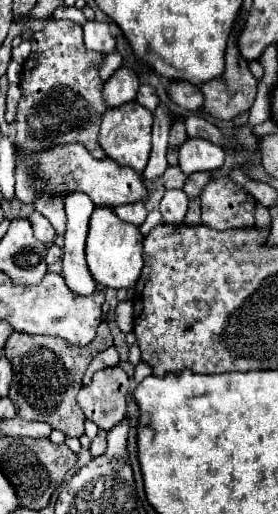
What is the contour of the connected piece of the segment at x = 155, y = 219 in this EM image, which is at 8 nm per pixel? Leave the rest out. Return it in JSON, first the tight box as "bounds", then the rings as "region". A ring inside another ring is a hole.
{"bounds":[139,211,163,235],"region":[[[151,211],[151,213],[147,215],[147,219],[145,219],[145,223],[143,223],[139,229],[141,229],[143,235],[147,235],[147,233],[151,233],[151,229],[153,229],[155,225],[161,225],[161,223],[163,223],[161,213],[159,213],[159,211]]]}

